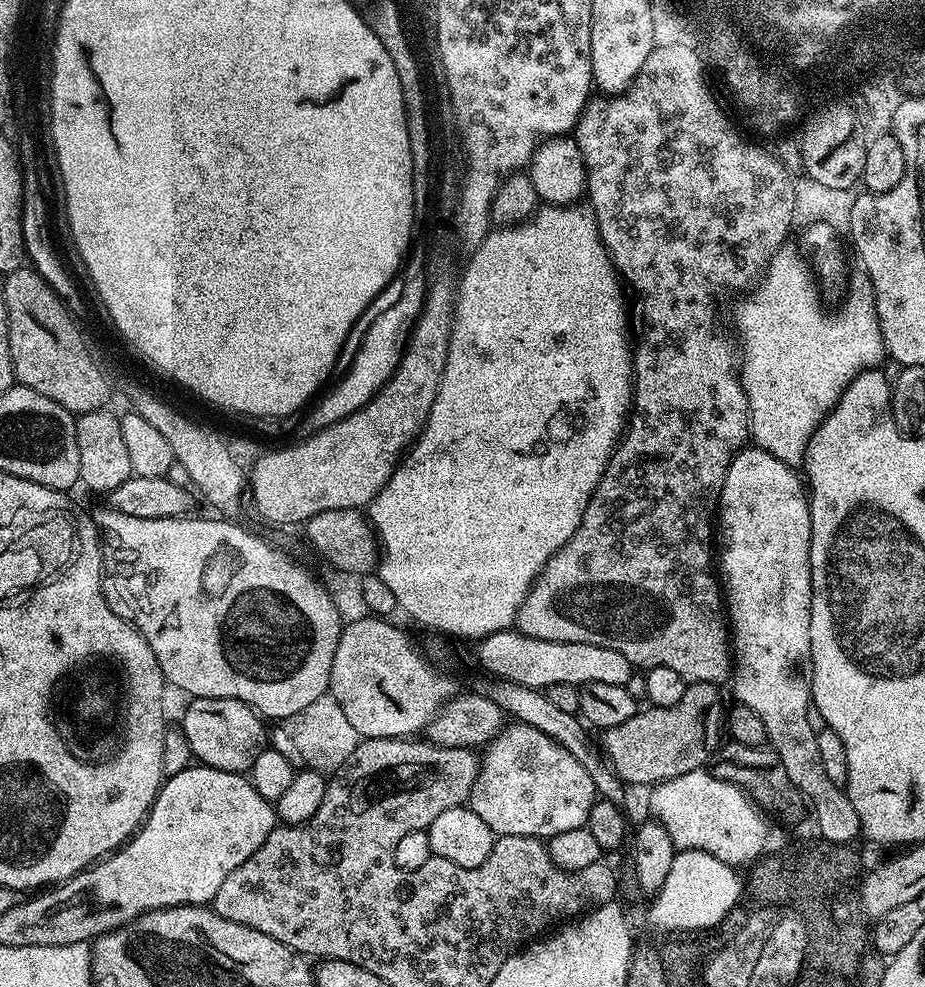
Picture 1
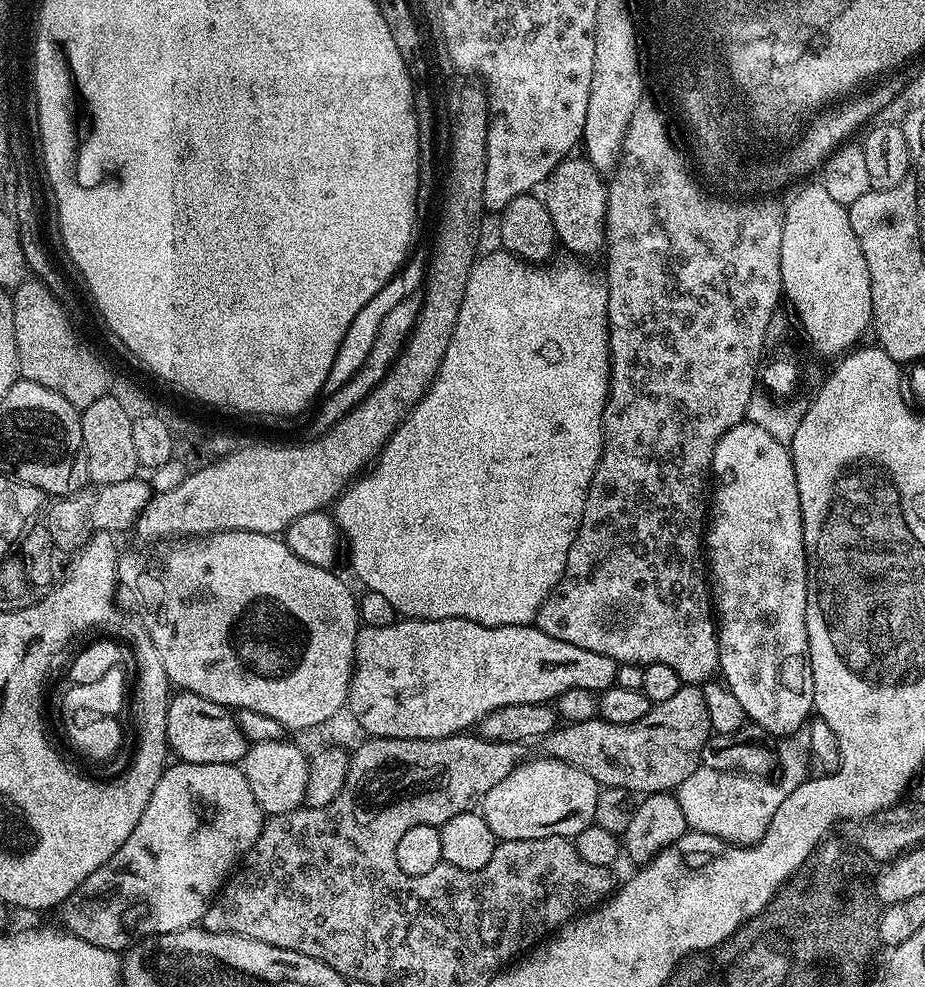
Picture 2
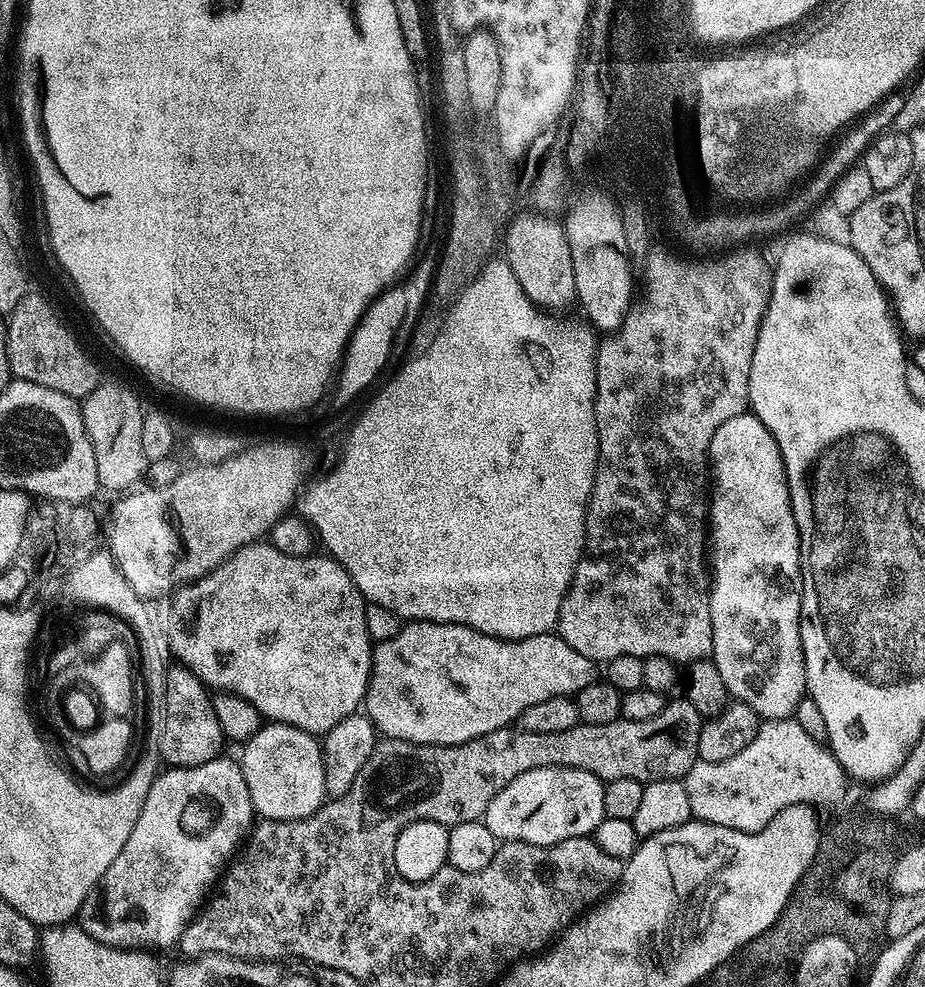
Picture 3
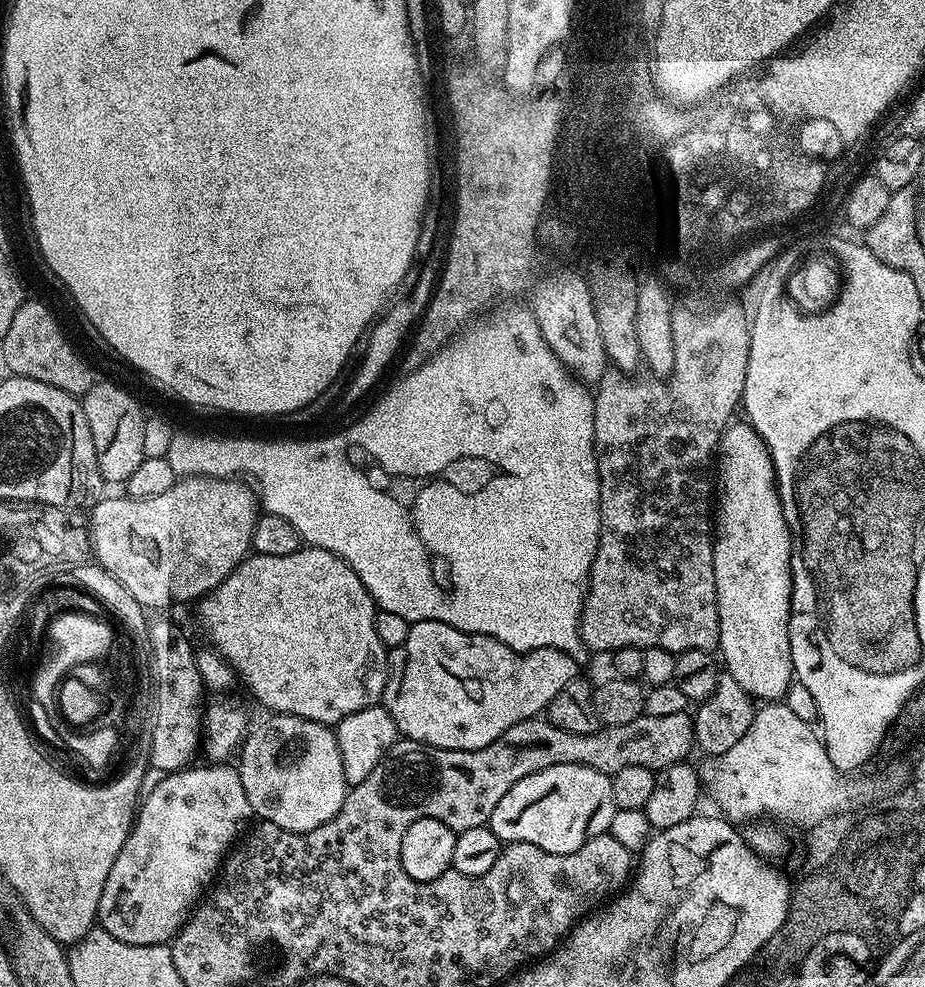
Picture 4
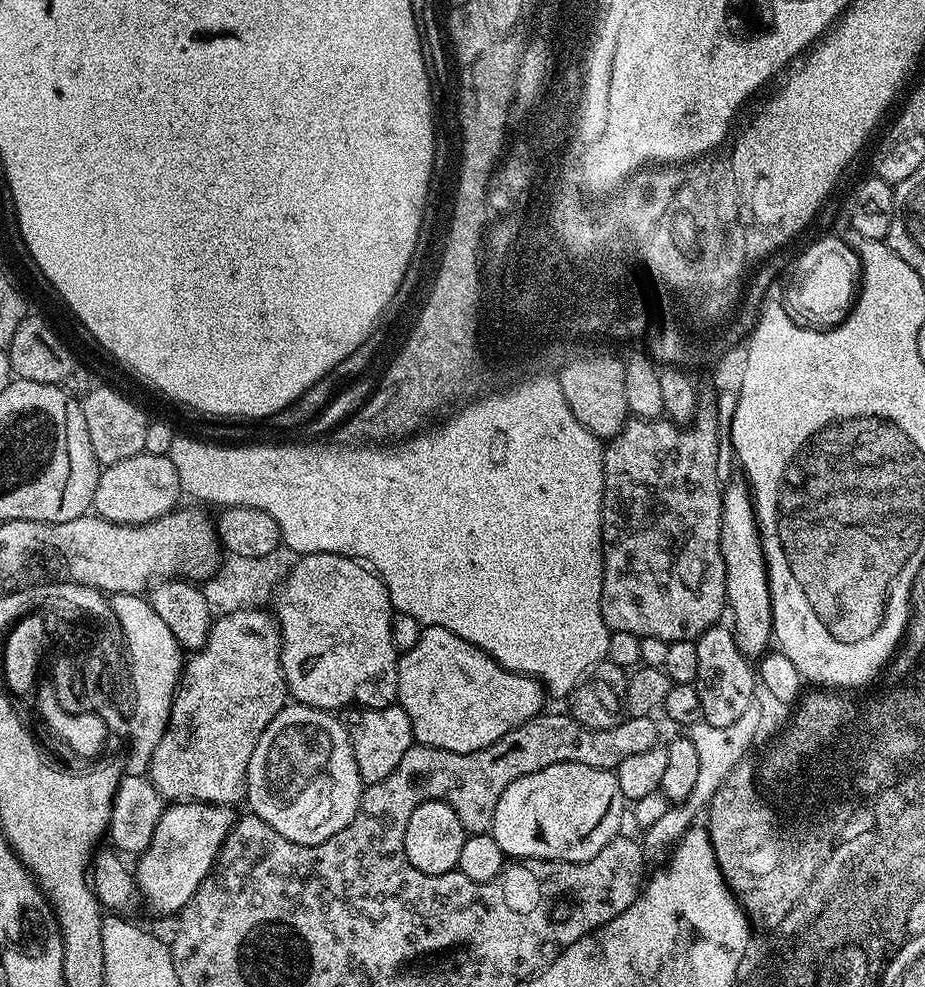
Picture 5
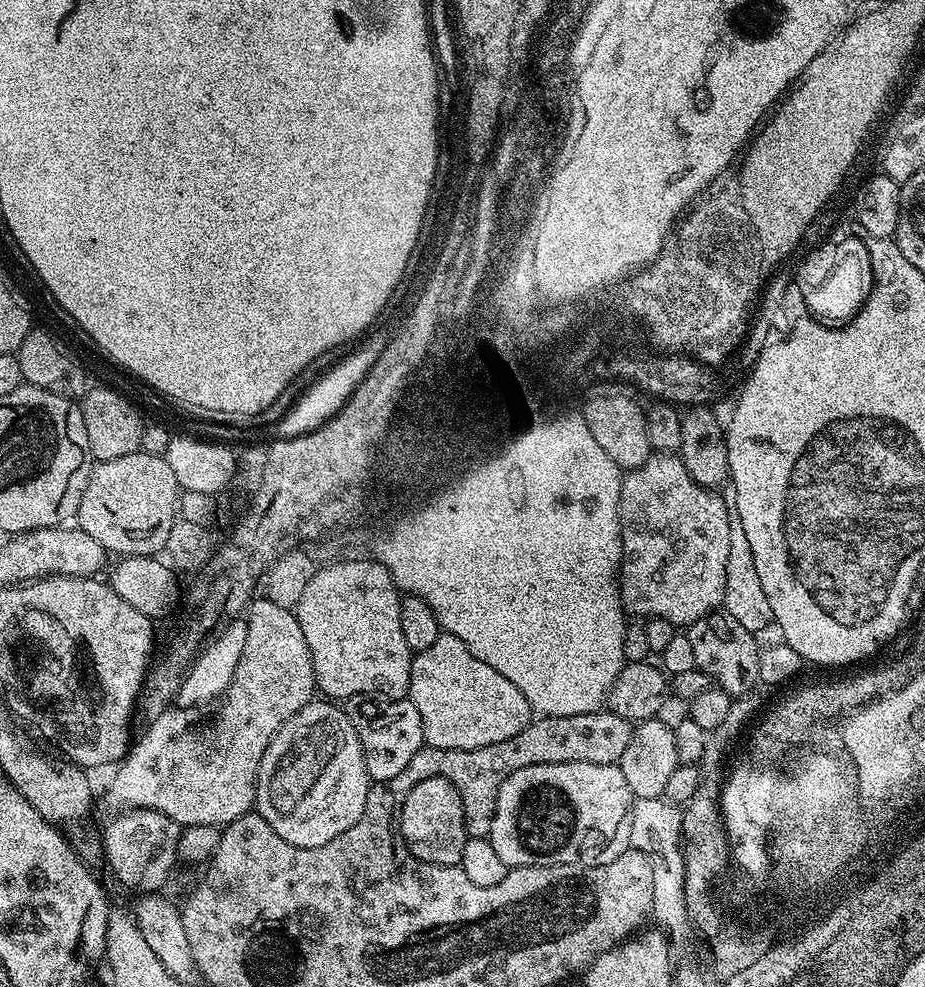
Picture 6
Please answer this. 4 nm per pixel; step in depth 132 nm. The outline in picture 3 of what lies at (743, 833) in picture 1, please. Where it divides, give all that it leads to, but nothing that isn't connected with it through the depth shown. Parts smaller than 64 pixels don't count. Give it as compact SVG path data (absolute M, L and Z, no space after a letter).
M794 718L787 720L766 720L761 723L758 734L750 746L738 750L722 762L706 762L697 759L696 765L682 777L686 786L686 798L690 798L690 810L693 817L705 820L714 826L730 826L730 830L757 832L766 826L766 822L777 813L777 808L785 804L801 801L826 800L840 795L844 781L842 768L824 755L815 746L815 739L798 726Z

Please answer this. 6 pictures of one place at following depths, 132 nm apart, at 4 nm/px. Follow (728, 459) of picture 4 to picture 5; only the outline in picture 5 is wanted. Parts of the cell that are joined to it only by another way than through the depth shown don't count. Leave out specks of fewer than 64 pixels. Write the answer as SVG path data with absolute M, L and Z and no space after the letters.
M733 478L722 488L720 549L722 562L726 566L726 608L730 616L732 612L730 627L736 637L736 645L745 656L759 658L769 651L774 640L772 599L768 589L768 568L764 565L760 528L756 524L756 509L752 507L752 494L747 483L740 478Z

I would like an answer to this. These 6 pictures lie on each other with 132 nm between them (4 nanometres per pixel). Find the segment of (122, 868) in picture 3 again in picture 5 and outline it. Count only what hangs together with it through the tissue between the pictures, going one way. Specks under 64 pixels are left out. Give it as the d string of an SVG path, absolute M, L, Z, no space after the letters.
M172 802L165 807L158 818L158 826L154 830L154 838L150 838L150 846L139 853L137 864L134 864L136 887L142 900L145 900L156 912L172 912L179 914L194 898L198 886L208 877L209 870L216 862L216 855L233 826L233 809L222 804L198 804L195 802Z

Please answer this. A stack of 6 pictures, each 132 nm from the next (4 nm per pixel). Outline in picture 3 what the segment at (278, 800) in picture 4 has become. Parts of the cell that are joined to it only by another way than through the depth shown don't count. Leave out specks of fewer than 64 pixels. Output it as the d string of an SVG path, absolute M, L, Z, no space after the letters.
M275 722L265 723L264 727L258 730L258 734L254 734L254 738L250 738L247 744L243 745L241 756L238 756L238 763L242 770L242 778L246 778L246 790L250 790L250 798L252 799L252 807L265 820L301 820L310 814L314 814L326 803L324 795L324 754L322 744L313 733L303 732L289 724L277 724Z

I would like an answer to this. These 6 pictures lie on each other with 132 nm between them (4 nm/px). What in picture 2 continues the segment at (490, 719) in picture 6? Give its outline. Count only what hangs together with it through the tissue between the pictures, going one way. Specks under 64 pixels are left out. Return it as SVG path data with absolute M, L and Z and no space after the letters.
M411 618L397 619L395 624L382 626L381 628L361 627L356 636L356 661L352 664L352 680L348 684L347 711L358 718L358 722L364 727L369 737L398 738L399 740L433 740L434 738L446 738L463 733L468 728L479 723L486 714L498 710L502 706L514 706L515 704L548 704L555 701L566 690L581 688L594 693L605 692L607 688L616 684L617 663L614 658L606 658L606 654L594 654L594 650L582 650L582 646L570 646L570 642L558 642L558 638L550 638L542 629L532 624L511 624L510 626L498 626L487 628L485 624L470 622L462 618L442 618L441 620L413 620Z

